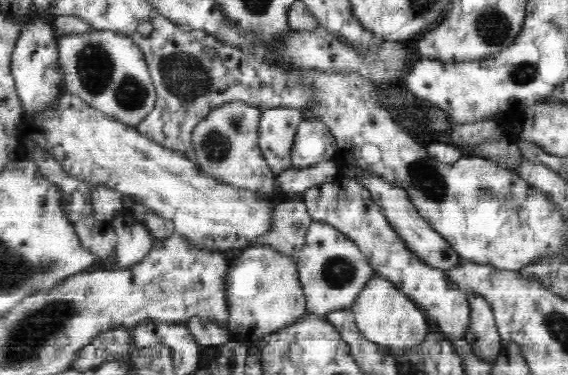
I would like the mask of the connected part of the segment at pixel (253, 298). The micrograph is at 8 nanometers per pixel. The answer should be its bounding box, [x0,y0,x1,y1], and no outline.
[226,243,308,346]

